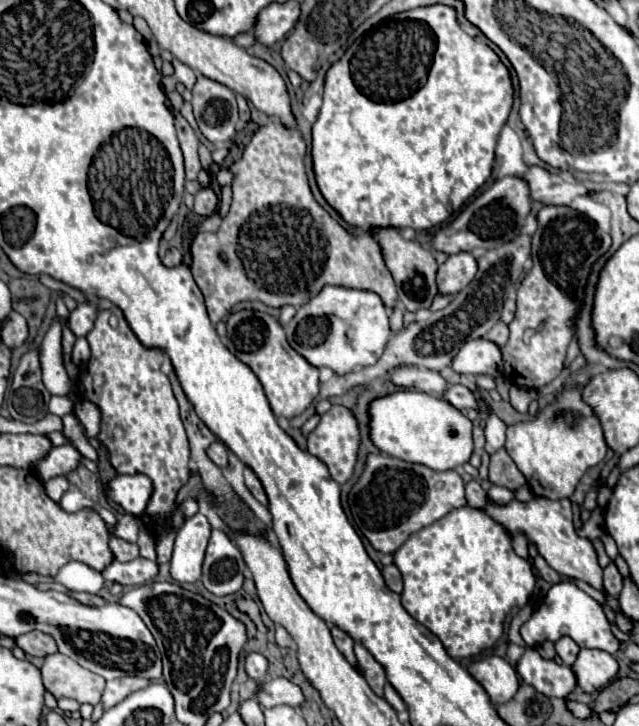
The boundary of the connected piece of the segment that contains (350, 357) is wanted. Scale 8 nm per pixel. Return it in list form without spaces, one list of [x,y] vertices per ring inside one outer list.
[[[329,284],[297,310],[295,318],[285,326],[285,332],[289,344],[307,358],[309,364],[317,368],[327,366],[341,376],[357,366],[373,366],[391,336],[387,306],[375,292]]]

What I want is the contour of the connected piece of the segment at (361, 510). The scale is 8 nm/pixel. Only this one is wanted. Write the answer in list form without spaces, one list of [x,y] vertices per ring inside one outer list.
[[[367,454],[365,470],[347,498],[353,522],[371,546],[383,554],[393,554],[411,534],[467,504],[463,480],[455,470],[437,472],[423,464],[411,464],[387,454]]]

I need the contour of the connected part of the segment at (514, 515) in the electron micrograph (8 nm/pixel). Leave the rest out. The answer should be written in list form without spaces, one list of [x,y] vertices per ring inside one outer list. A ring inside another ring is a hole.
[[[533,496],[531,502],[523,504],[523,502],[509,502],[505,506],[495,506],[495,504],[487,504],[485,512],[497,520],[499,524],[503,524],[509,534],[515,534],[519,530],[523,530],[527,534],[527,538],[537,546],[539,554],[547,560],[547,564],[557,570],[563,576],[569,578],[579,578],[587,584],[591,584],[593,588],[601,591],[605,596],[607,606],[611,606],[615,612],[621,612],[619,600],[608,595],[603,586],[603,572],[601,566],[597,564],[597,554],[593,544],[587,538],[579,538],[573,525],[572,504],[569,500],[547,500],[547,498],[537,498]]]

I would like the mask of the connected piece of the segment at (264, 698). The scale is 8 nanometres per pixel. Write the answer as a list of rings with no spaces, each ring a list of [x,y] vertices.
[[[273,678],[267,680],[263,684],[263,690],[259,690],[257,700],[261,706],[279,706],[279,704],[287,704],[287,706],[301,706],[305,696],[301,692],[301,688],[297,684],[293,684],[287,678]]]

